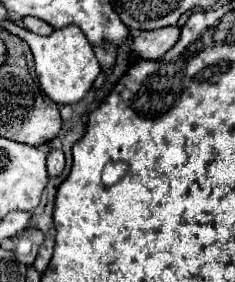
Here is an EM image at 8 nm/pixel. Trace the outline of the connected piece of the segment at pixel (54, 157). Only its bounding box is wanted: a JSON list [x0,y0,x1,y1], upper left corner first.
[48,150,64,176]

